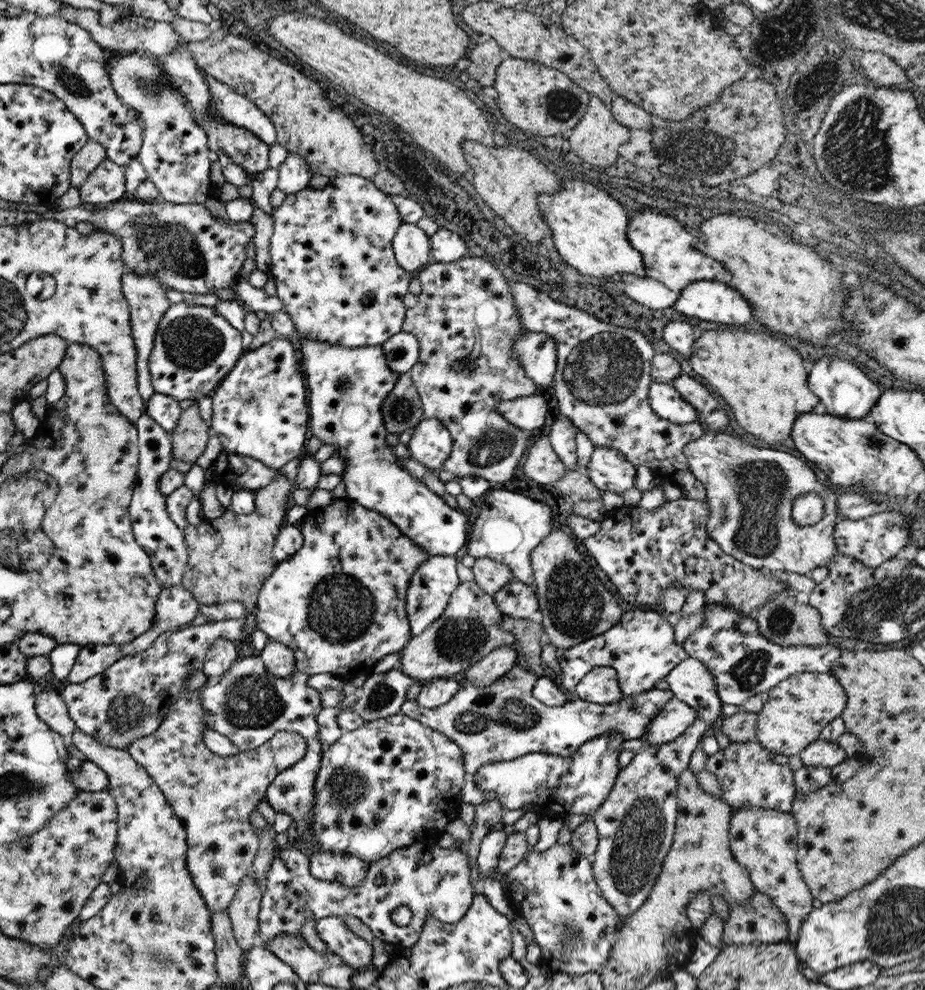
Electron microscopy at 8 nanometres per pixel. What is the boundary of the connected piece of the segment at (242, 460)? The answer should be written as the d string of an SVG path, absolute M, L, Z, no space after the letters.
M223 448L208 469L210 475L207 482L212 485L241 487L252 492L267 486L278 475L278 470L267 468L258 460L233 454Z

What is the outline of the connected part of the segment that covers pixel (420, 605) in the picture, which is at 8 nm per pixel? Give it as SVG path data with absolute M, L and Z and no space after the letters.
M429 555L409 579L407 591L405 591L405 614L411 636L417 636L420 632L423 632L443 614L451 593L455 591L460 582L455 570L457 560L458 556Z

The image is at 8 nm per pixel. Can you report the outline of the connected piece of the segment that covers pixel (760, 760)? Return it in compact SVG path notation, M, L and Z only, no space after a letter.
M729 741L724 749L718 749L707 758L706 770L723 786L721 800L731 809L761 807L789 813L795 795L792 770L787 764L773 762L771 753L757 741Z

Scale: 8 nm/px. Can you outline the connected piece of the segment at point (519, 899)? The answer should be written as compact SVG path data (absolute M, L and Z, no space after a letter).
M554 843L544 851L528 853L509 872L503 874L504 892L514 912L523 916L532 930L532 941L540 950L541 963L555 973L585 974L595 972L608 959L616 932L622 921L601 896L595 884L590 858L581 856L569 843Z

